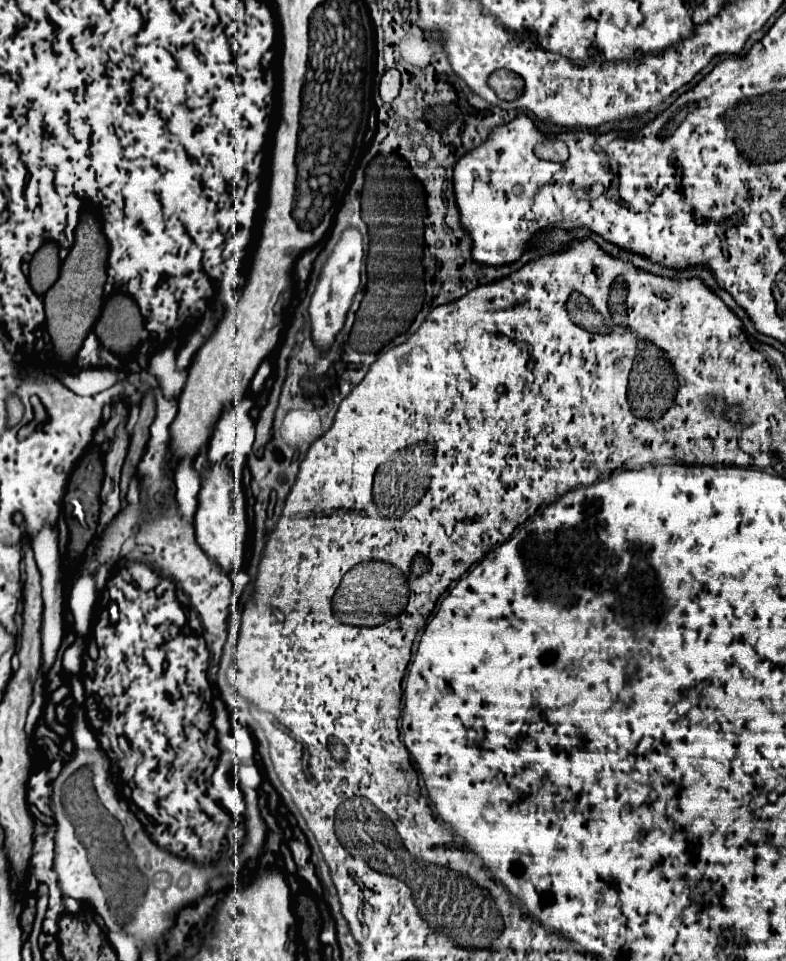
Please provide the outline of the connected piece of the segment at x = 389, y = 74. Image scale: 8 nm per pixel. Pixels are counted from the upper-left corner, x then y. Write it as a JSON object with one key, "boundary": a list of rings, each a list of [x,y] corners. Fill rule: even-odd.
{"boundary":[[[386,69],[380,81],[380,97],[384,101],[394,101],[400,91],[400,73],[396,69]]]}

